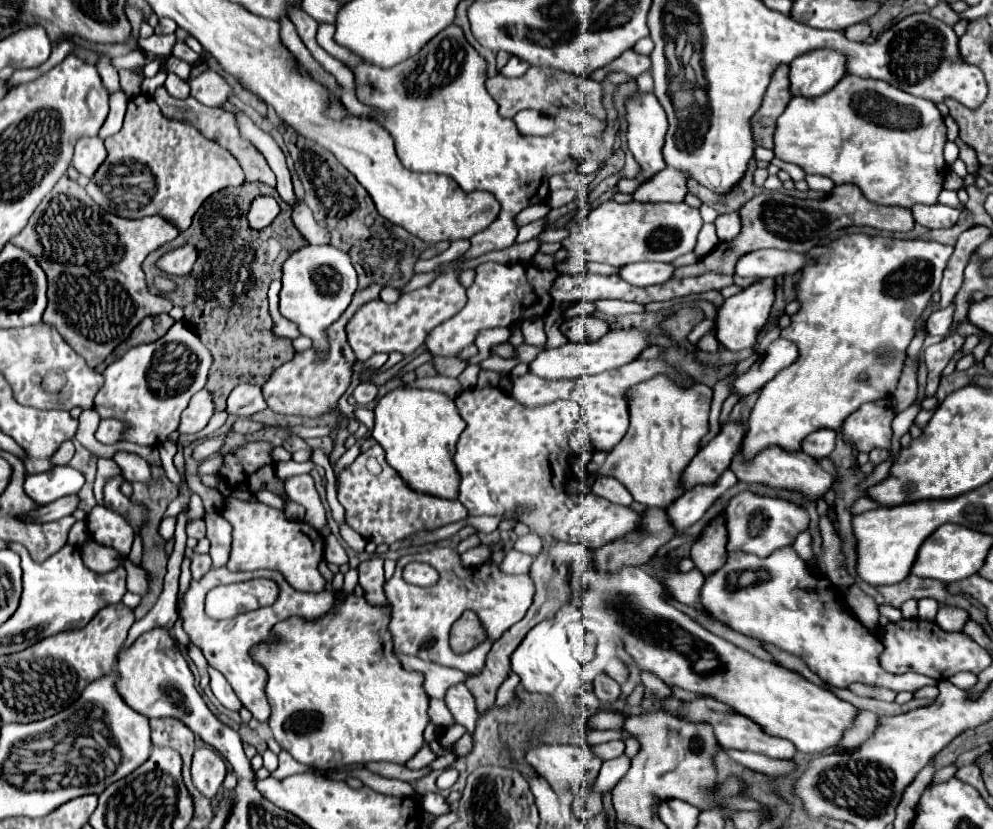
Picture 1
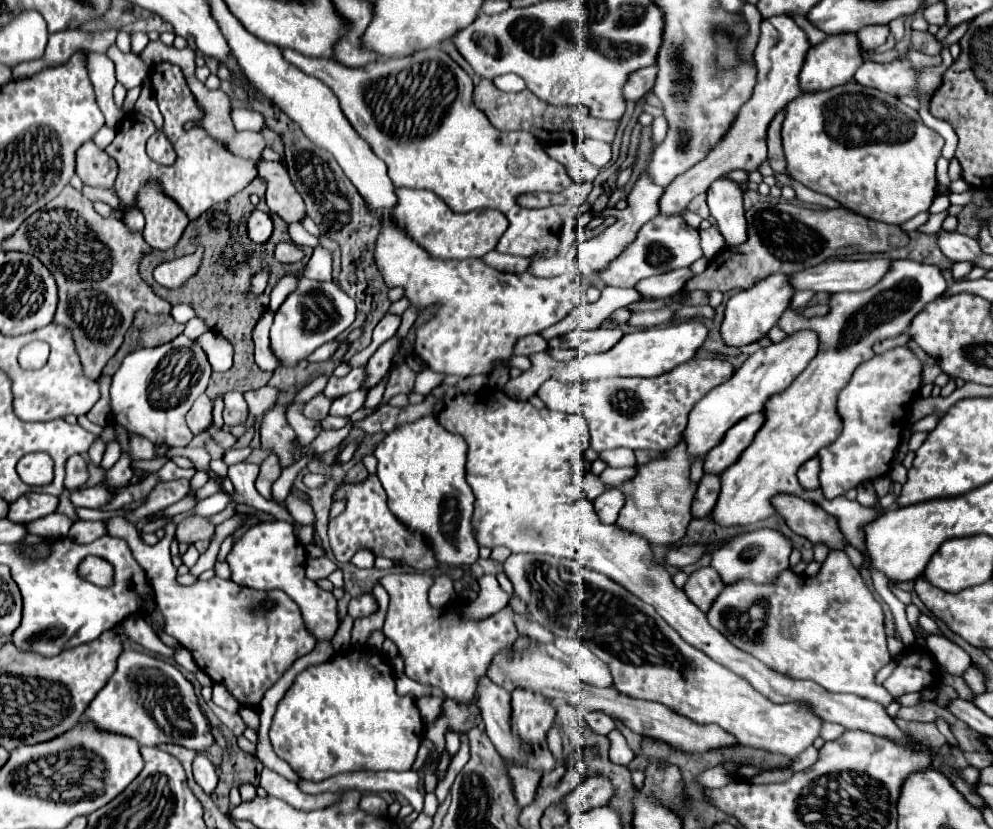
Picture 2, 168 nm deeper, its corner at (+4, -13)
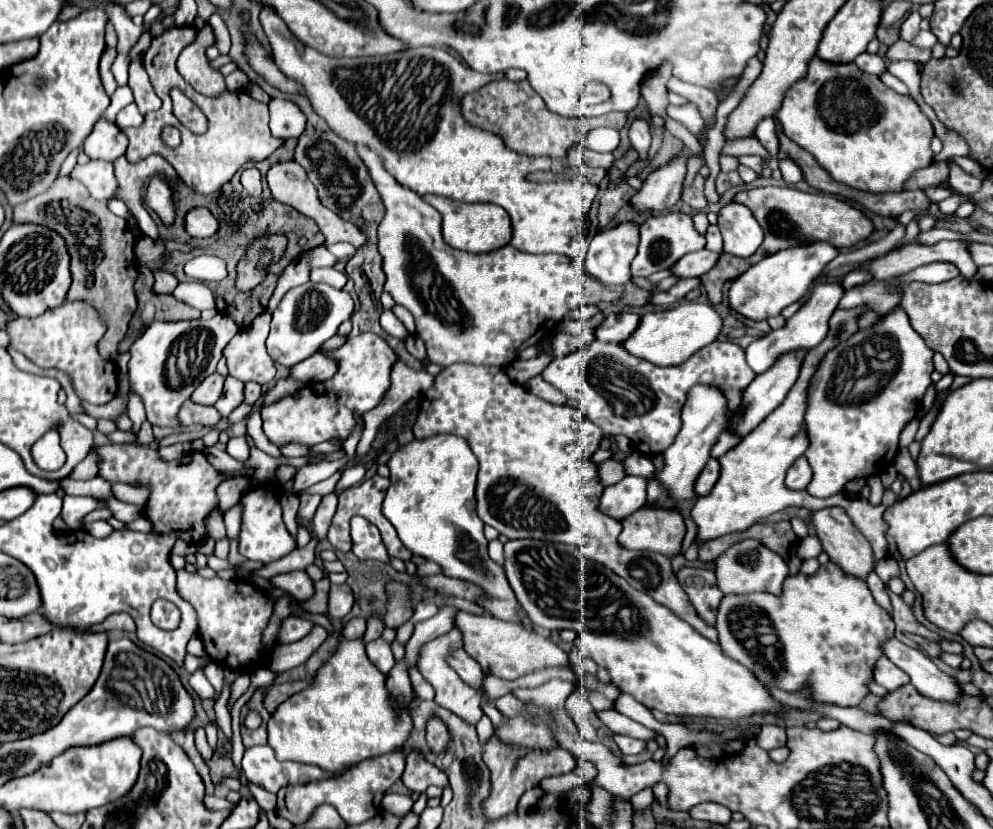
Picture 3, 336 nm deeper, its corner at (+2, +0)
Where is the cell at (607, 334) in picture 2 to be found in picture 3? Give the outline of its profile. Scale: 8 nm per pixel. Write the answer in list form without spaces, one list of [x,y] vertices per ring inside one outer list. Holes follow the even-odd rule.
[[[610,313],[602,319],[594,337],[600,343],[618,343],[624,341],[638,325],[640,317],[634,313]]]

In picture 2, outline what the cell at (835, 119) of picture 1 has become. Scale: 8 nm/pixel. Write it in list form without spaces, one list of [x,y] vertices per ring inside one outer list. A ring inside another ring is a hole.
[[[850,80],[848,84],[842,86],[834,86],[834,90],[818,90],[816,94],[802,94],[796,100],[792,100],[786,106],[786,118],[782,124],[782,140],[784,140],[784,156],[788,162],[788,172],[794,180],[802,182],[806,188],[820,192],[820,194],[828,194],[834,200],[838,200],[842,206],[846,206],[848,210],[862,214],[866,218],[872,220],[880,220],[886,224],[902,224],[910,218],[914,218],[920,212],[926,212],[934,200],[934,188],[936,188],[936,160],[940,158],[940,150],[944,146],[944,138],[940,134],[936,134],[934,130],[930,130],[928,126],[924,126],[922,118],[918,116],[916,110],[908,108],[906,104],[902,104],[896,96],[890,96],[886,92],[862,86],[854,80]]]

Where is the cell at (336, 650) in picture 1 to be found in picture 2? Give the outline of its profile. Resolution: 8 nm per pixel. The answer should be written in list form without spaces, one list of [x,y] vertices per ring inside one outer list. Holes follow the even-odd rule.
[[[348,650],[336,654],[324,664],[316,664],[300,672],[294,686],[280,700],[270,726],[274,752],[290,764],[290,768],[306,780],[326,780],[330,776],[354,770],[410,770],[422,738],[422,716],[416,702],[398,696],[388,660],[382,654],[366,654],[364,650]]]

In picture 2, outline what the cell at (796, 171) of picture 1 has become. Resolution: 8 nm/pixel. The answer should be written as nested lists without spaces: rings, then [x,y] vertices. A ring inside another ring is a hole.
[[[774,16],[762,20],[760,42],[754,50],[756,62],[756,86],[750,100],[740,108],[738,116],[734,118],[726,136],[718,142],[718,146],[696,166],[692,166],[686,174],[678,176],[660,198],[660,214],[676,214],[686,210],[688,202],[706,192],[710,184],[732,170],[756,170],[760,162],[766,160],[766,130],[774,116],[784,110],[794,98],[802,94],[798,74],[802,70],[806,52],[810,50],[810,40],[806,32],[790,18],[790,16]]]

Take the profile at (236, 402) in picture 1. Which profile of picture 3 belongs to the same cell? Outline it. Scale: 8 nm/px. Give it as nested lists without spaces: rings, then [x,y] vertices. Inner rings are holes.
[[[226,377],[226,383],[224,383],[224,393],[222,397],[216,401],[216,409],[220,411],[222,417],[230,415],[240,403],[244,401],[244,383],[242,381],[236,381],[234,377]]]

